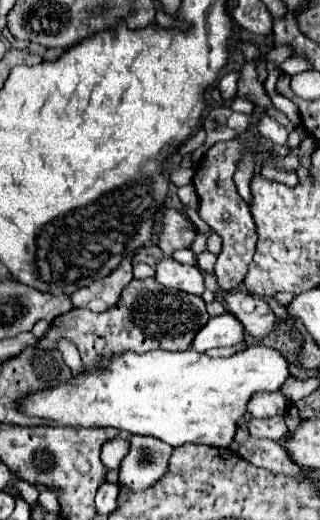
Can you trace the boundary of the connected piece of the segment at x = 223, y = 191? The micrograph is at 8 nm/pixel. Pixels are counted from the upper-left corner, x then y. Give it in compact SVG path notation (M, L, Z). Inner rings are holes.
M241 139L215 143L199 161L199 169L195 171L195 177L193 177L193 185L201 203L199 217L222 239L221 253L215 263L215 275L223 291L233 291L243 283L249 263L255 255L255 243L257 243L255 223L249 213L249 205L241 199L233 183L237 161L245 149L247 149L247 143L243 143Z

